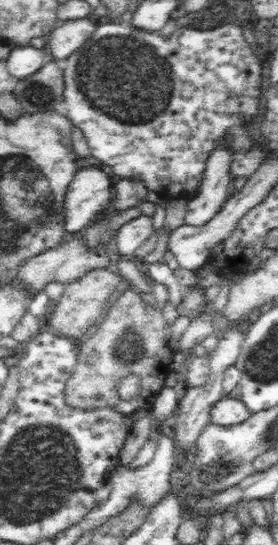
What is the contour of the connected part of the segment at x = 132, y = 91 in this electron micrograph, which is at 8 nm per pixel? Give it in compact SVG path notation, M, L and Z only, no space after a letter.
M104 17L97 19L95 24L95 31L93 31L91 39L62 61L64 115L72 122L72 125L76 125L85 134L92 157L99 159L103 165L111 167L115 175L119 175L121 178L140 177L148 189L159 194L163 200L178 200L186 196L189 191L195 190L201 183L205 161L225 133L232 133L232 147L235 150L249 150L254 147L247 124L258 114L262 63L253 51L253 47L243 37L241 27L221 21L207 28L207 31L201 31L201 29L195 29L189 25L189 27L176 28L171 37L164 39L159 35L159 30L149 31L135 27L132 19Z

